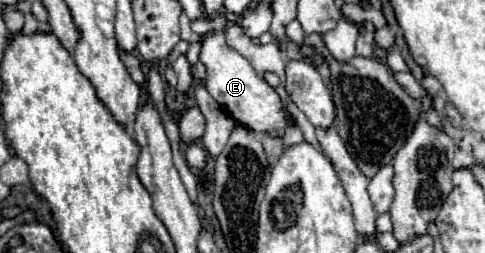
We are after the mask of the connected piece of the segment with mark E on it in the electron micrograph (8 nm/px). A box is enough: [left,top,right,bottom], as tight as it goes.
[191,17,291,137]

